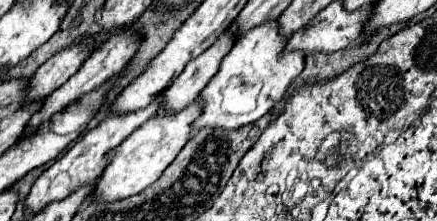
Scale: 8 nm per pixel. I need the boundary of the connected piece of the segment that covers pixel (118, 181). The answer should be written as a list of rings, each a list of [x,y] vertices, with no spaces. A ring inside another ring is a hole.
[[[195,98],[189,106],[175,114],[157,114],[151,120],[147,120],[143,126],[139,126],[113,154],[109,154],[109,166],[103,170],[103,176],[99,178],[95,192],[99,192],[97,200],[101,202],[115,202],[133,194],[139,194],[149,184],[153,184],[161,172],[175,160],[175,156],[181,152],[181,148],[187,144],[191,136],[193,122],[203,112],[203,100]]]

